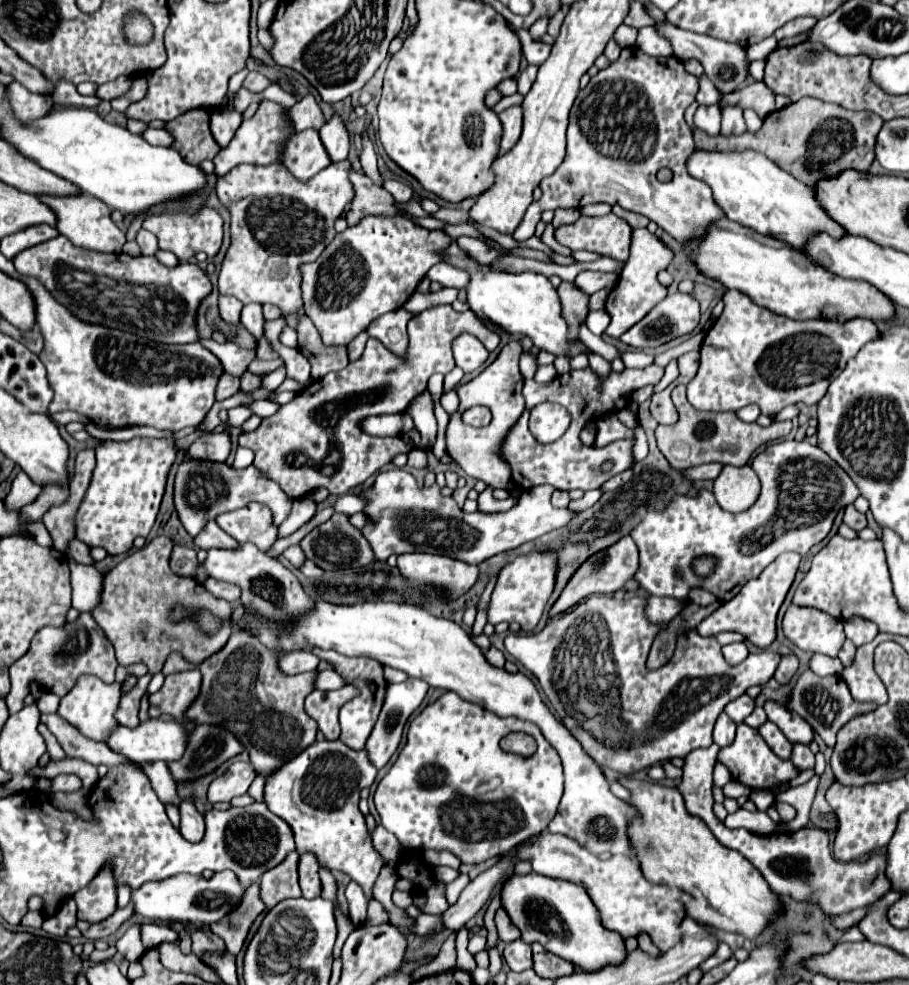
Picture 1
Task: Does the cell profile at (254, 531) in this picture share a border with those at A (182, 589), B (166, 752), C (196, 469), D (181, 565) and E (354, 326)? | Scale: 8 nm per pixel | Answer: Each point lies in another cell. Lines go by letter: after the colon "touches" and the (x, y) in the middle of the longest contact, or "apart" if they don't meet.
A: apart
B: apart
C: touches (250, 503)
D: apart
E: apart

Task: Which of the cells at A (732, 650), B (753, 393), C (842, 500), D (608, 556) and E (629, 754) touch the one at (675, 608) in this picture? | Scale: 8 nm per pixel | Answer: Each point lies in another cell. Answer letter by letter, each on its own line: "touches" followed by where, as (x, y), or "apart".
A: apart
B: apart
C: touches (669, 596)
D: apart
E: touches (649, 618)

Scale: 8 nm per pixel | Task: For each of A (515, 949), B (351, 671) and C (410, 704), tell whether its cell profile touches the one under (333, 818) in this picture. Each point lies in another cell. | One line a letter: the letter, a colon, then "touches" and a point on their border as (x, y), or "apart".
A: apart
B: touches (350, 746)
C: touches (370, 760)

